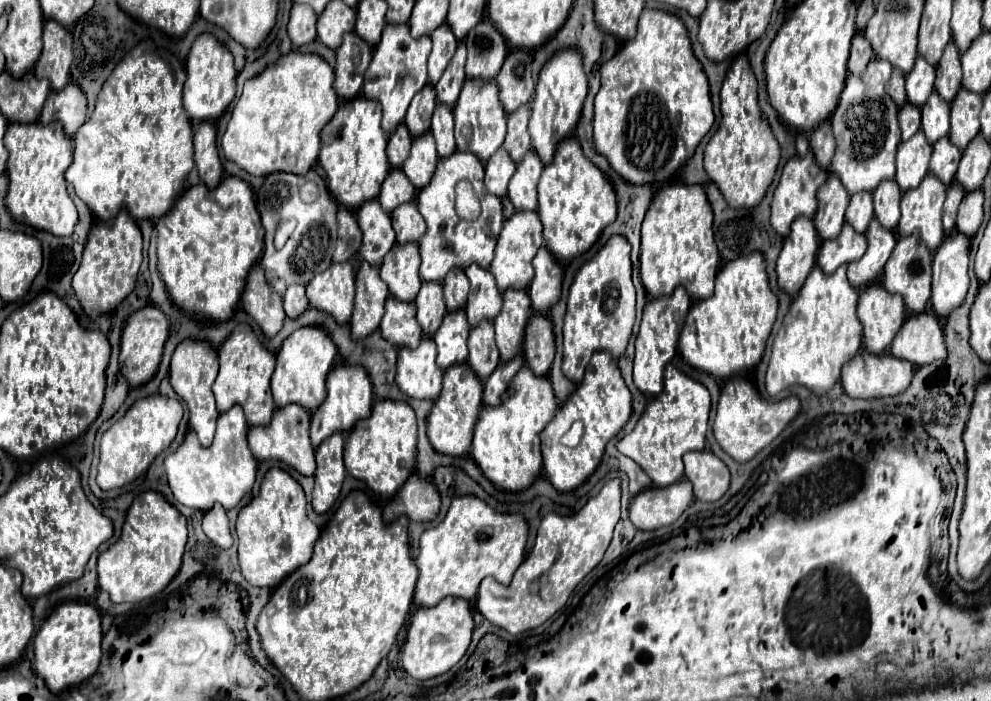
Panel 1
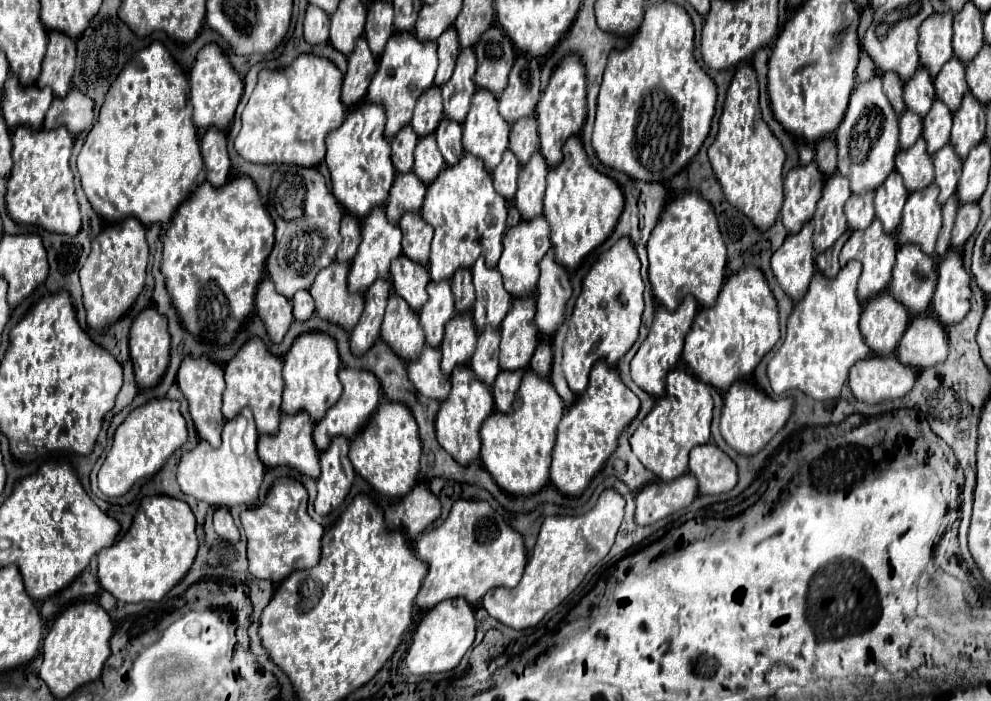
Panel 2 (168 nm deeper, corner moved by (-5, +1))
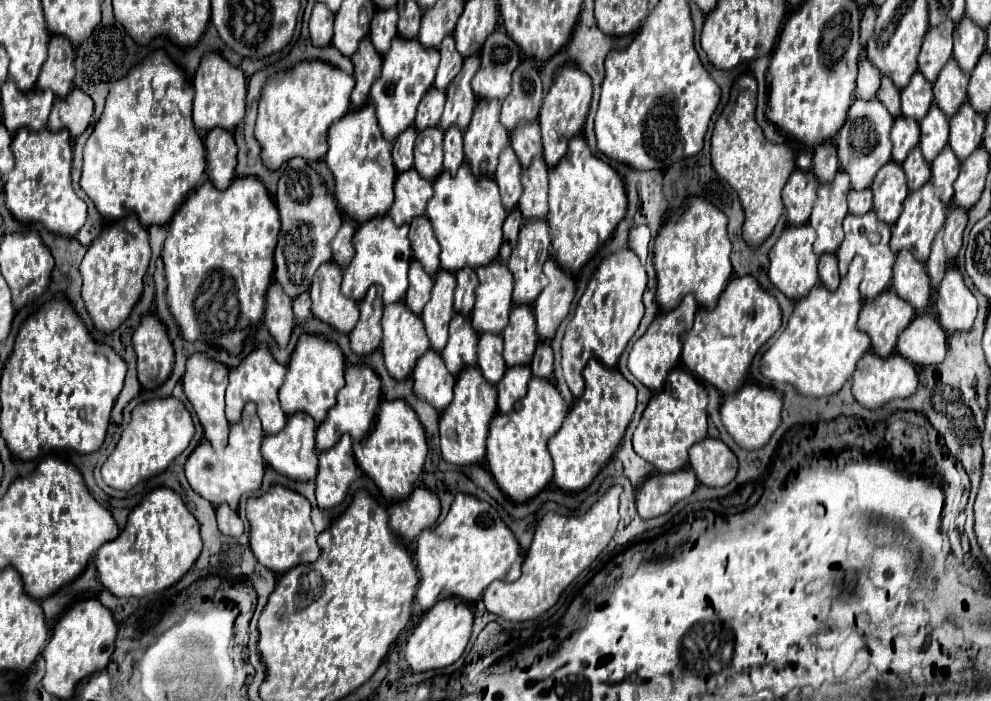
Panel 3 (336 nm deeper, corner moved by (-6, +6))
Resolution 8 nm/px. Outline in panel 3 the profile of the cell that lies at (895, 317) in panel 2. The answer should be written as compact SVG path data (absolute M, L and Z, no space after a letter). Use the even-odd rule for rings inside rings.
M886 289L880 297L864 303L858 329L870 335L876 355L890 357L896 349L898 335L908 327L912 317L914 309L904 299L896 297L894 289Z

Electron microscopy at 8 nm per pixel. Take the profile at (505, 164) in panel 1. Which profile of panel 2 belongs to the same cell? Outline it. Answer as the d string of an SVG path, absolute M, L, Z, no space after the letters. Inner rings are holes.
M505 150L501 164L493 170L493 186L505 200L515 198L519 168L521 168L521 164L517 162L515 154L511 154L511 150Z

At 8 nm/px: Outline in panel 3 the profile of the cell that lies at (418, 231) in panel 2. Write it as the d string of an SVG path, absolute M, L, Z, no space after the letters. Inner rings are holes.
M416 217L410 223L410 245L414 257L424 265L426 273L436 273L438 271L438 253L440 245L436 241L436 235L432 231L432 225L428 217Z

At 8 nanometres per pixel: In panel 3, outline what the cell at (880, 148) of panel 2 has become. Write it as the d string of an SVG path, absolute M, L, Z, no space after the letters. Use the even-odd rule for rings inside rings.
M856 97L846 123L836 135L836 147L838 147L838 157L840 157L840 167L850 175L852 189L868 189L874 181L874 175L892 159L892 141L890 141L890 131L892 131L894 119L888 113L888 109L874 97L874 99L860 99Z

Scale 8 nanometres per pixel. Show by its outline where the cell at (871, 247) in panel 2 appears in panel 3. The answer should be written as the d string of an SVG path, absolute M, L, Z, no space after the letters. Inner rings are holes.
M874 211L860 215L860 217L848 215L844 219L844 241L836 251L836 257L840 261L840 275L846 273L854 255L862 255L864 261L866 261L866 269L864 269L864 277L862 277L862 283L860 283L860 295L864 299L872 299L872 297L880 295L884 289L890 287L892 267L894 267L896 255L890 251L888 243L890 243L890 225L878 221Z

